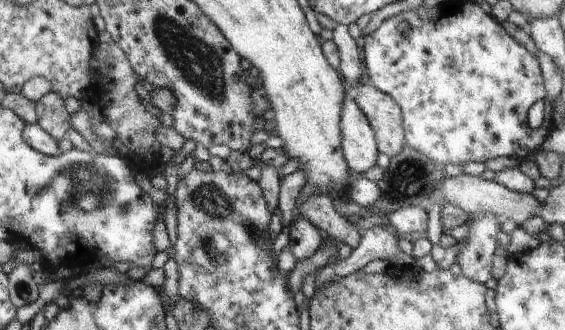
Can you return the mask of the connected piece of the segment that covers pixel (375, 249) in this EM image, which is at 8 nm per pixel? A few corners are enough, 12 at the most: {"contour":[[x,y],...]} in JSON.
{"contour":[[383,227],[363,230],[348,258],[326,265],[315,286],[358,272],[372,260],[414,265]]}

